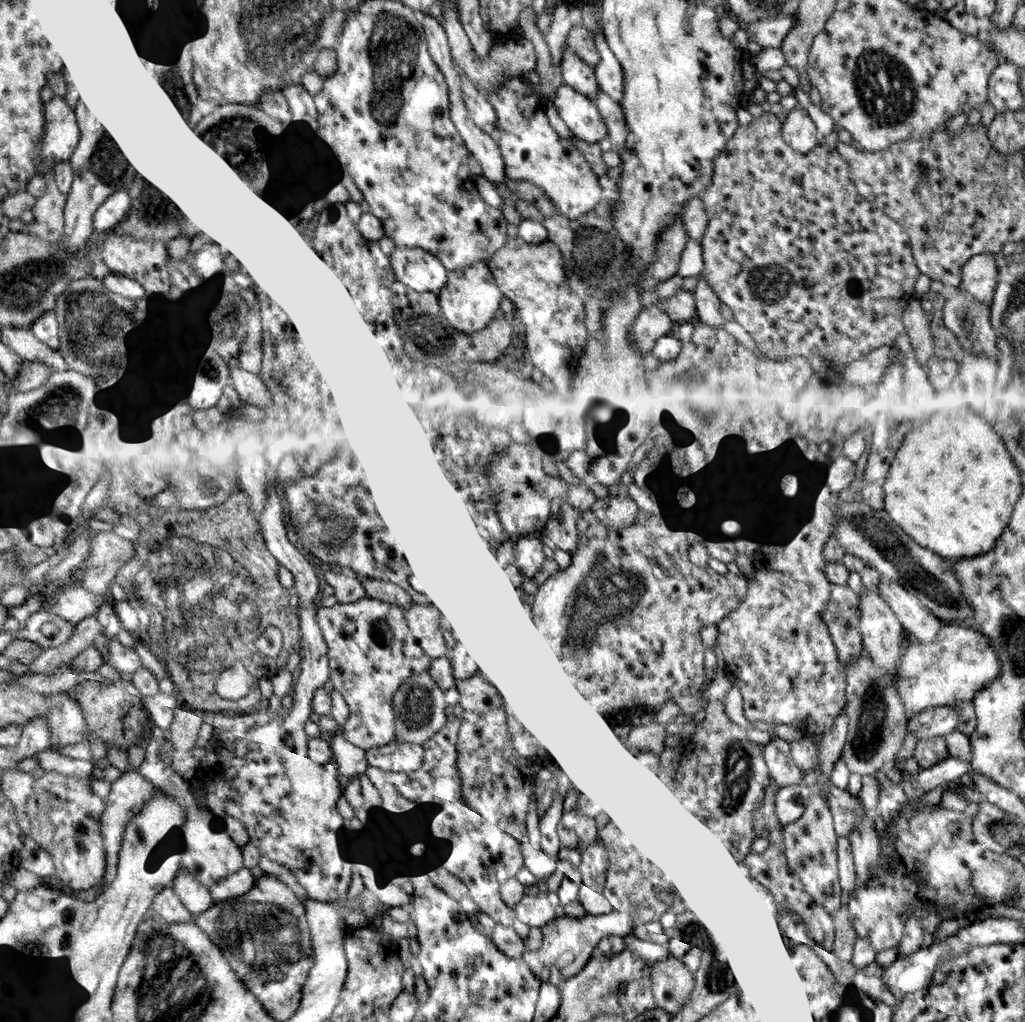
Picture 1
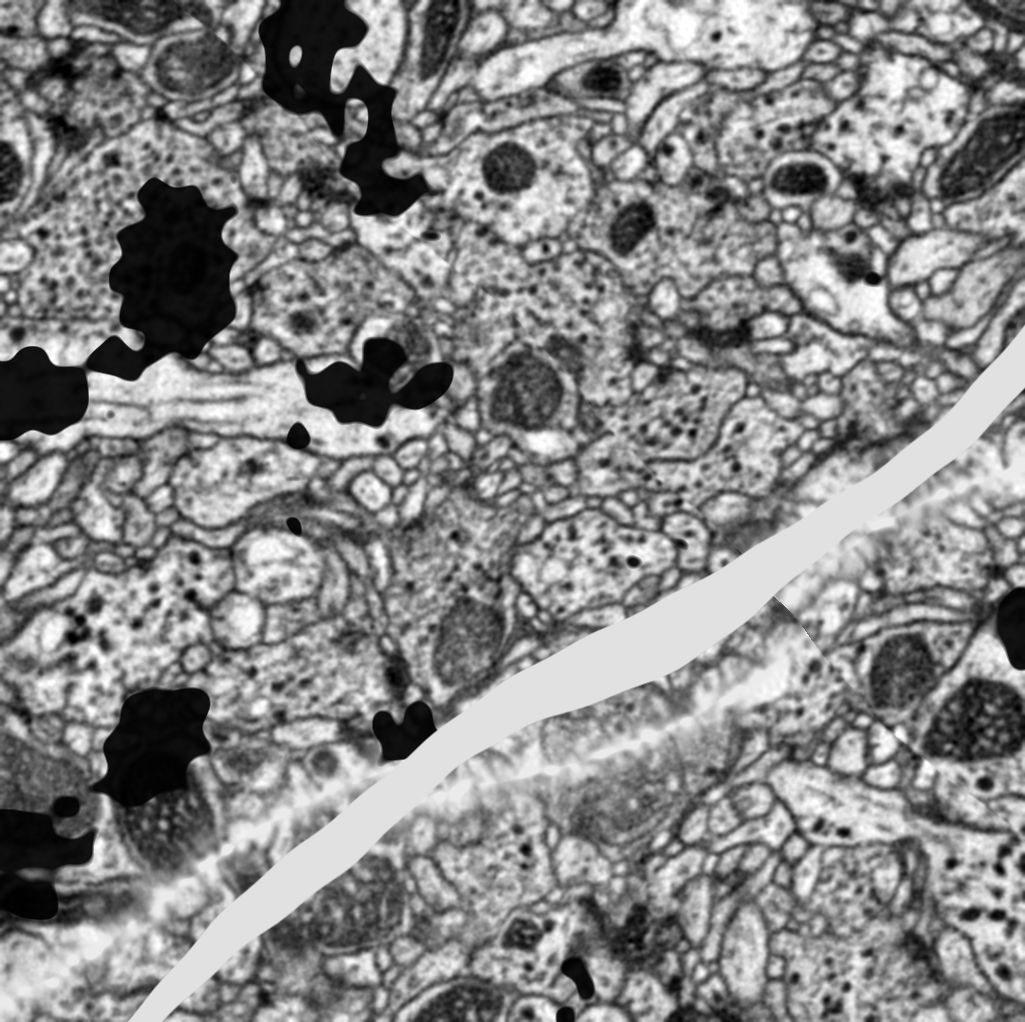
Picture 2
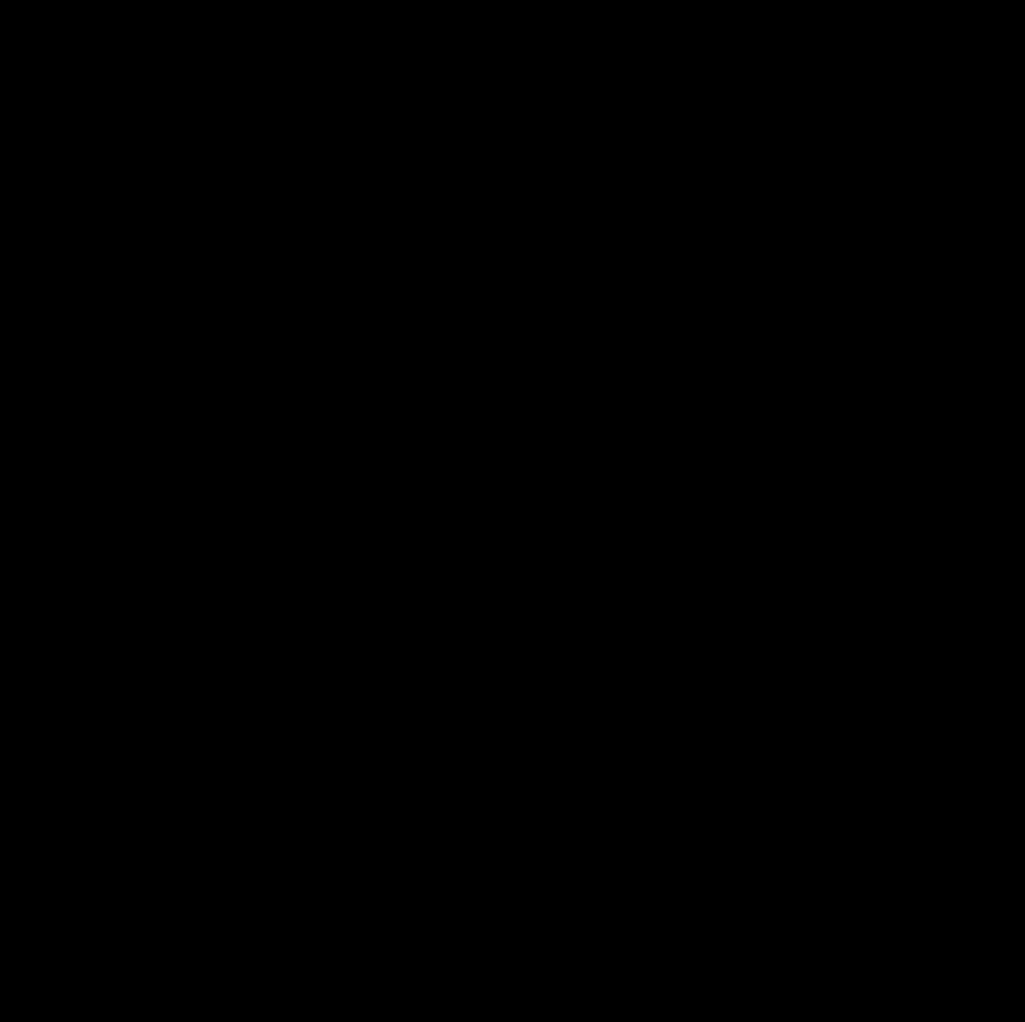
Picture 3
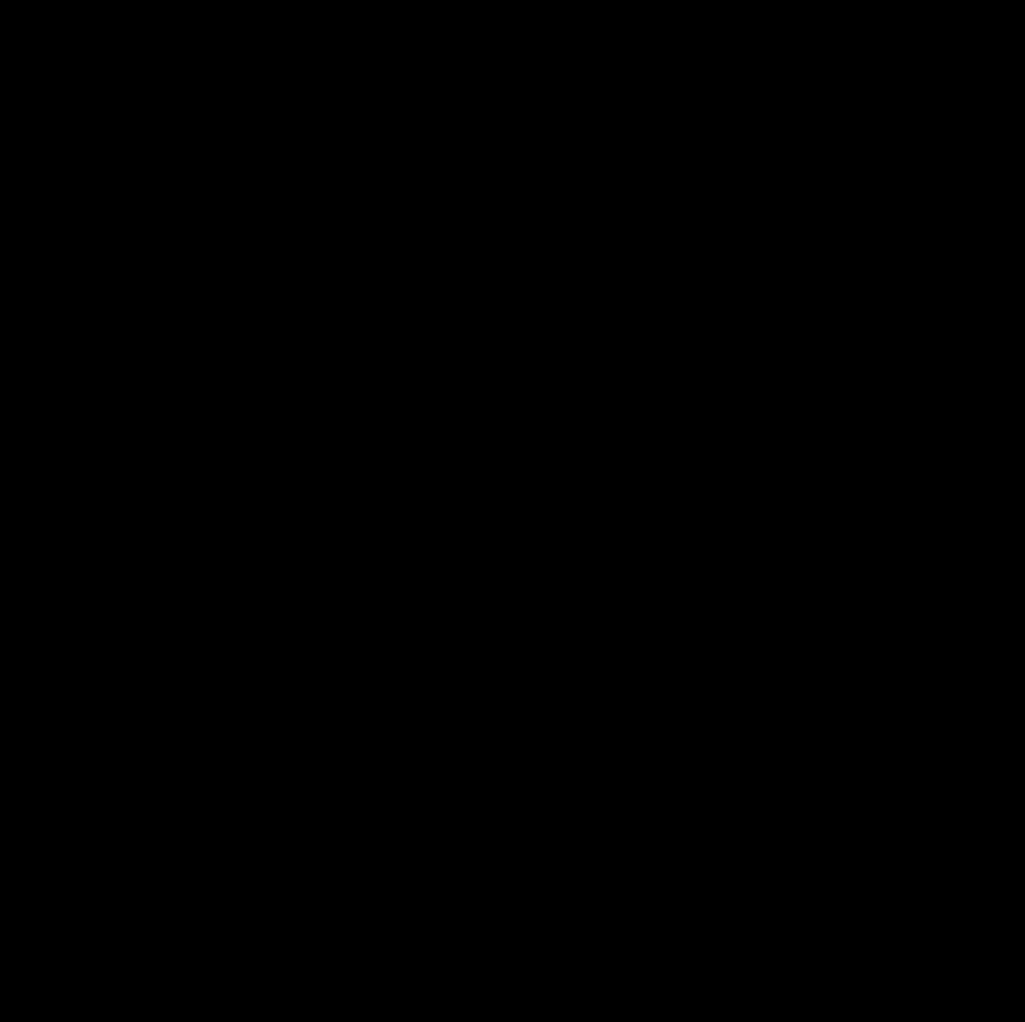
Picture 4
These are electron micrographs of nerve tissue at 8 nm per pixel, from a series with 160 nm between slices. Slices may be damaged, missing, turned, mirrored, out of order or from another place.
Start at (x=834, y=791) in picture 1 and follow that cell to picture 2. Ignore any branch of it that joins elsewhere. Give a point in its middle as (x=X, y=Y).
(x=663, y=119)

